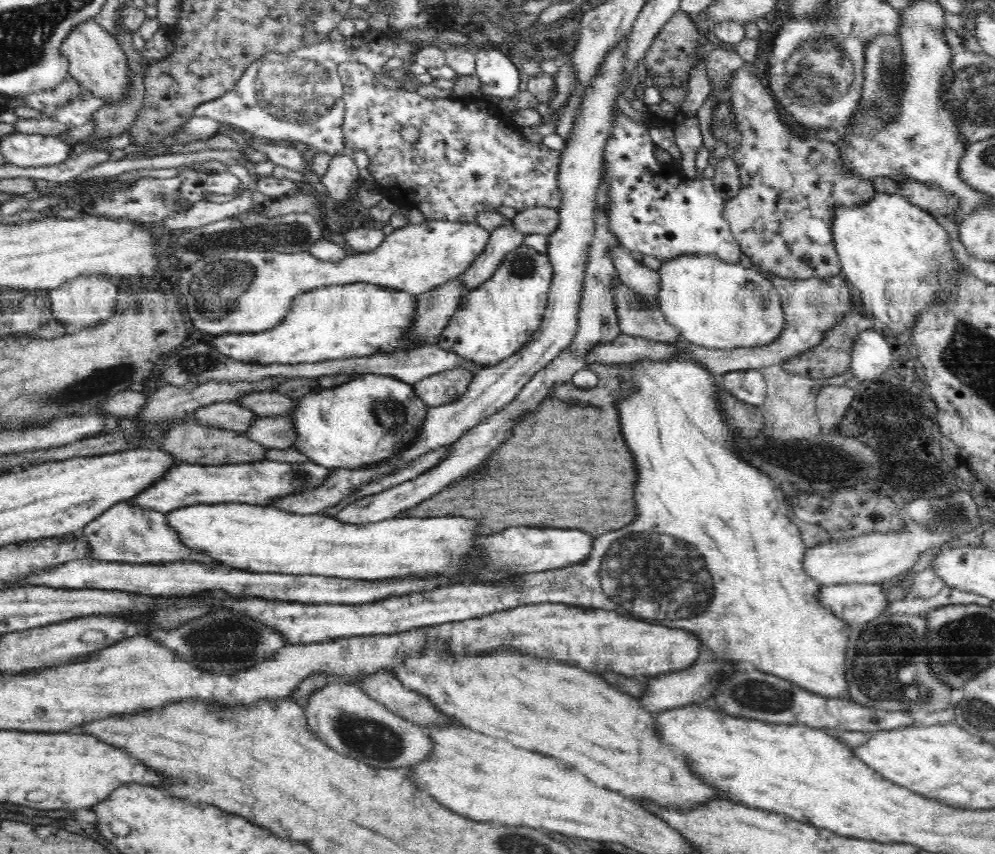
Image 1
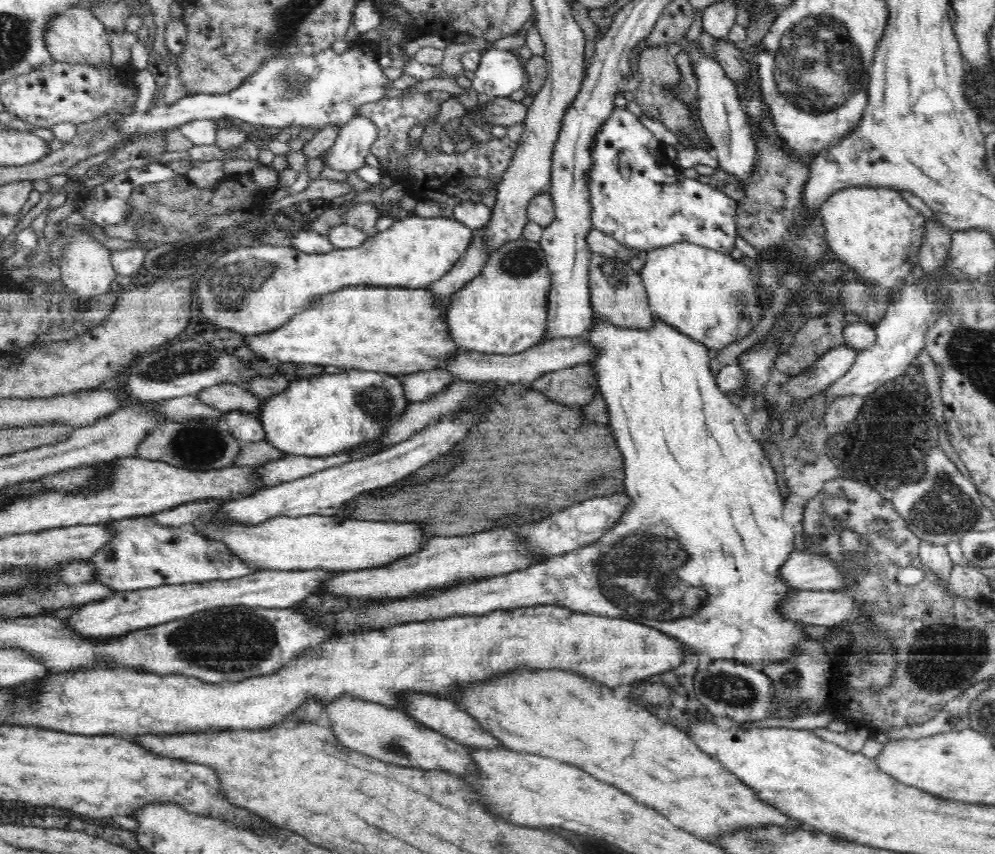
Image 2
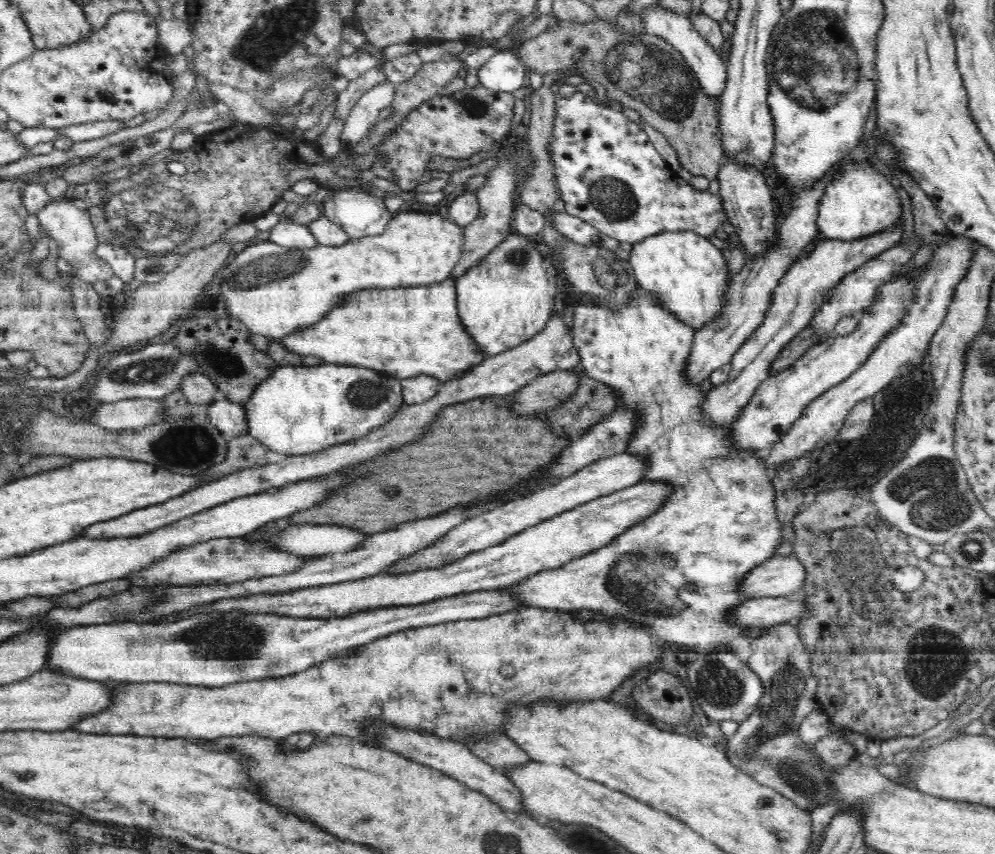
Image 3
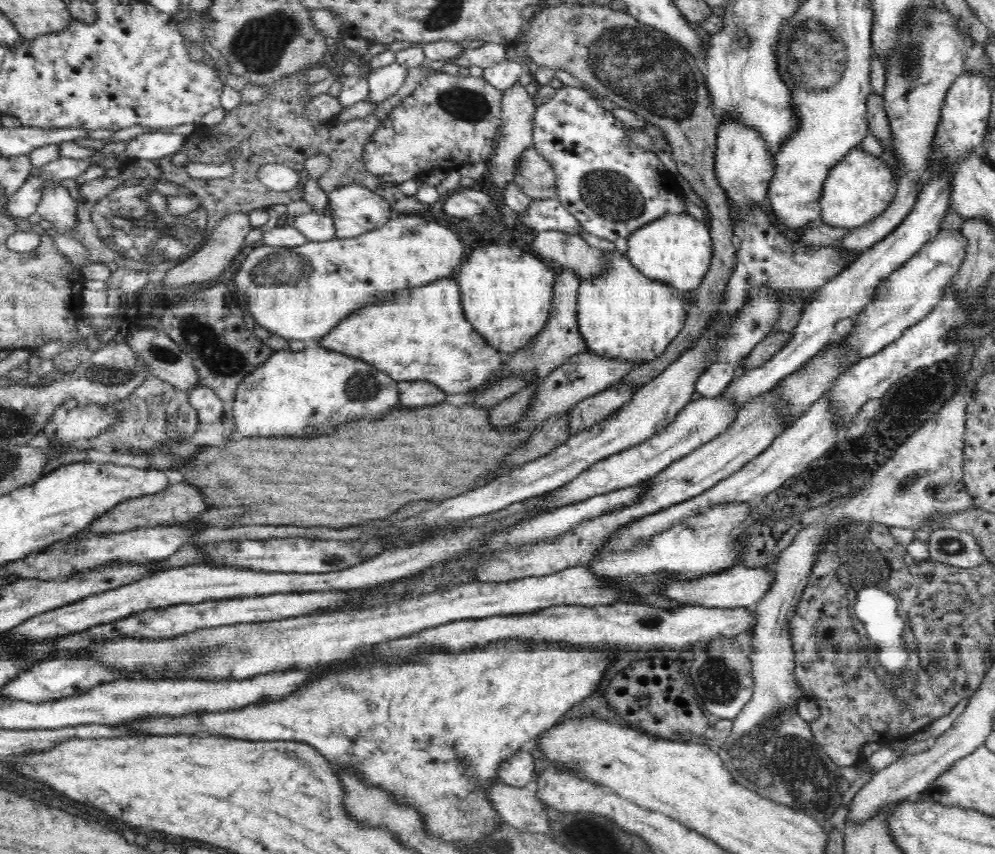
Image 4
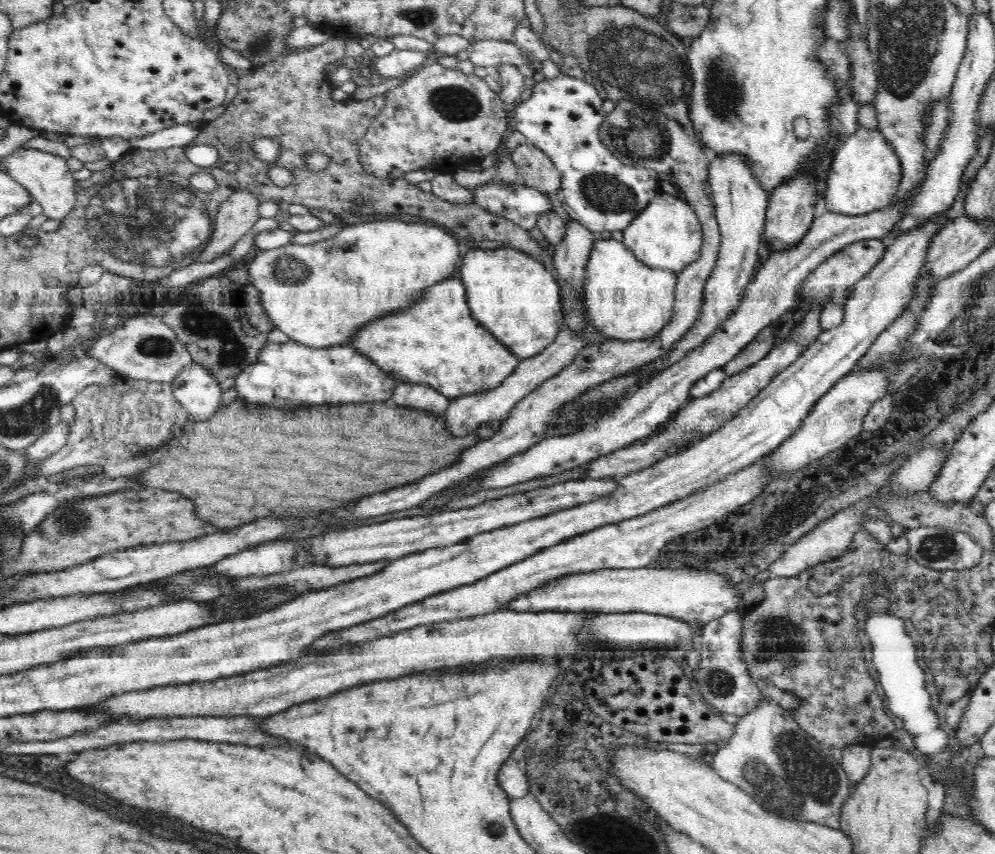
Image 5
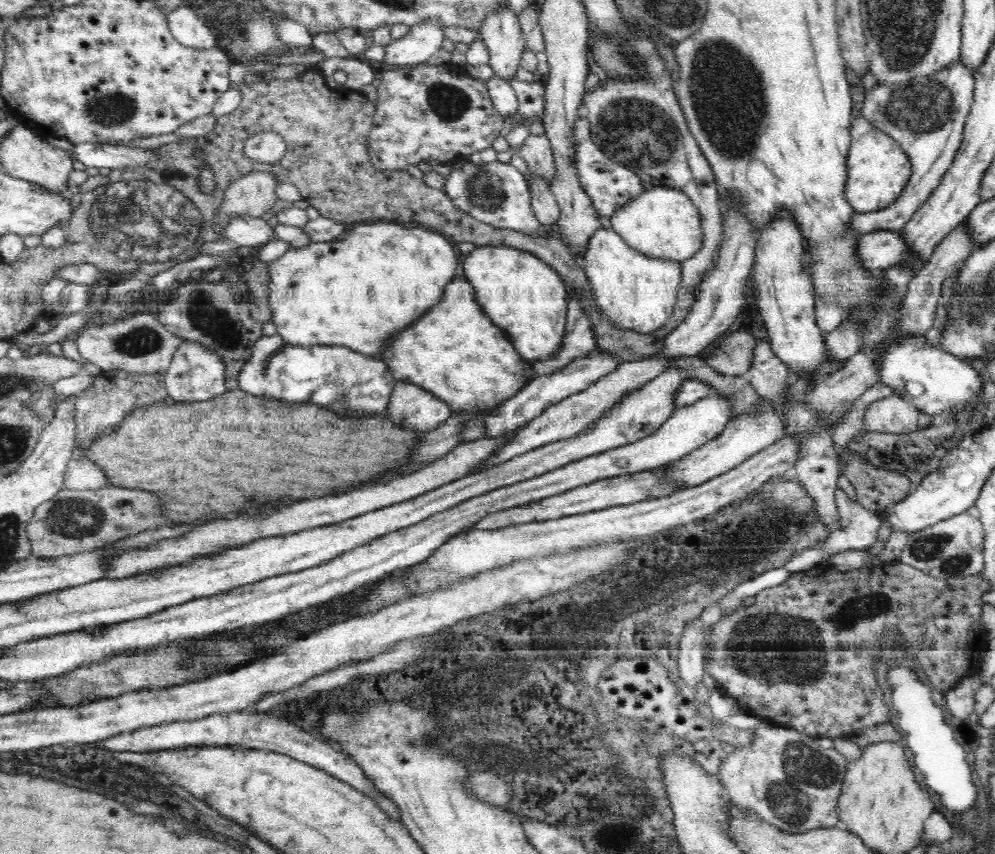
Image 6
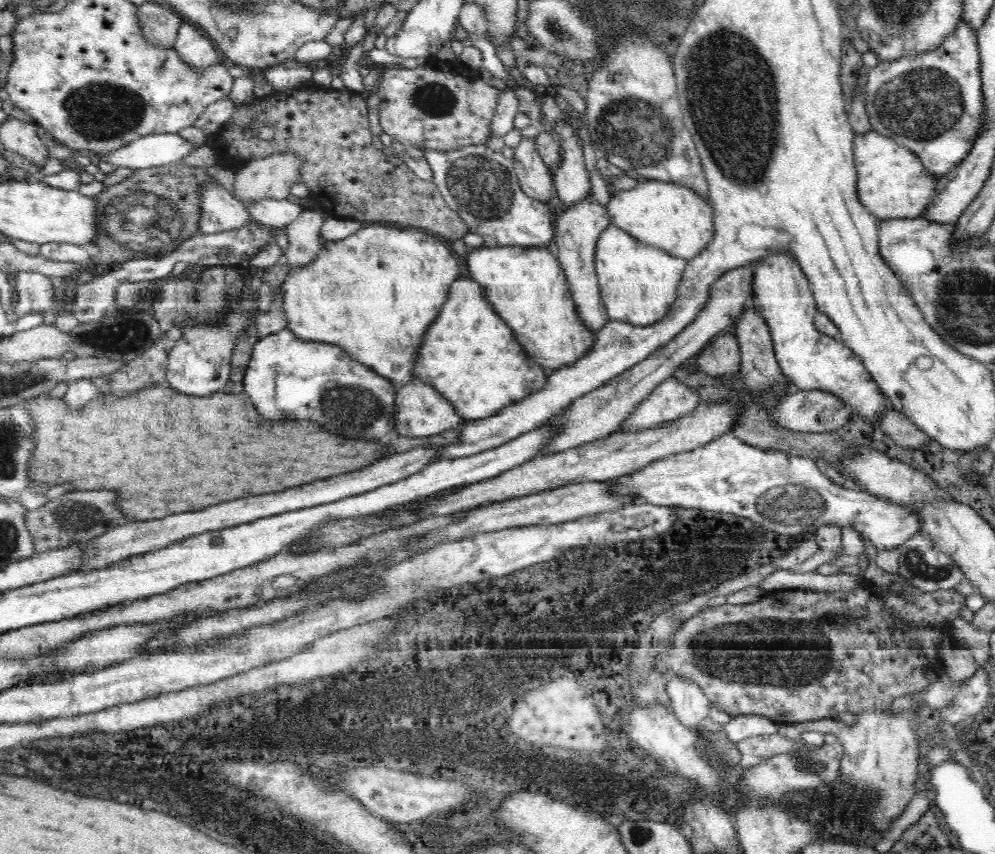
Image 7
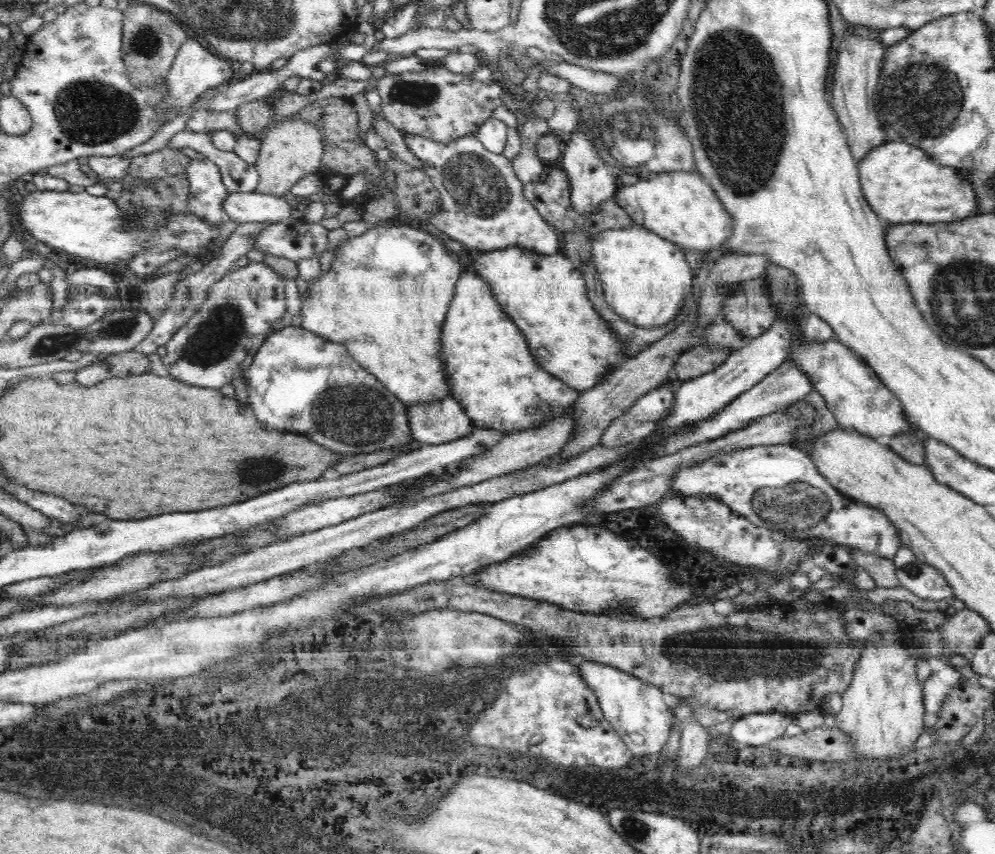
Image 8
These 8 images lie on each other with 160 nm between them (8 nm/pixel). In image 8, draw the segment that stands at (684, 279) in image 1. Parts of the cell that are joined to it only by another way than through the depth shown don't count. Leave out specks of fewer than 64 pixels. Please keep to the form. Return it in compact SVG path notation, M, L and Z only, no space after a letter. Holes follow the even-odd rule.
M698 171L658 174L656 178L618 187L615 194L613 200L624 209L625 216L633 224L656 233L658 237L673 242L687 252L710 251L714 247L720 247L731 231L729 216Z

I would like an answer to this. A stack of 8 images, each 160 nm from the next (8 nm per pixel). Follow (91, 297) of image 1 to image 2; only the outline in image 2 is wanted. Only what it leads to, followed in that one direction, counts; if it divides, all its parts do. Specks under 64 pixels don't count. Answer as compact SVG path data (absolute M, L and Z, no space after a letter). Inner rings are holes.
M77 210L68 215L65 221L68 224L67 234L74 235L74 240L72 240L67 252L64 252L64 258L62 258L62 264L60 265L62 282L64 282L66 290L80 296L80 298L110 292L110 284L117 274L111 265L110 251L106 246L96 241L88 231L80 229L84 226L95 226L95 224L83 217ZM78 234L79 236L77 236Z

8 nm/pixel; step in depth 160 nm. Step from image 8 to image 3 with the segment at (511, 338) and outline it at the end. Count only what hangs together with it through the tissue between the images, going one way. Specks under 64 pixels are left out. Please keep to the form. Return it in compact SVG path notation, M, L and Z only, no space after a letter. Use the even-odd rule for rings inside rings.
M452 277L434 285L356 290L341 301L314 326L292 331L275 342L297 356L310 354L334 365L384 370L398 380L432 374L446 382L460 378L485 359L457 316Z

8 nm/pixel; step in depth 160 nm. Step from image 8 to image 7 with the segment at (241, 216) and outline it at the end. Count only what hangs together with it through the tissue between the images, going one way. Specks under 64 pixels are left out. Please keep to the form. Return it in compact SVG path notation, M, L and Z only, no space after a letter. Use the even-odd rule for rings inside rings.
M288 199L282 200L262 200L247 204L247 210L250 211L254 222L265 226L266 228L285 228L304 210L303 207Z

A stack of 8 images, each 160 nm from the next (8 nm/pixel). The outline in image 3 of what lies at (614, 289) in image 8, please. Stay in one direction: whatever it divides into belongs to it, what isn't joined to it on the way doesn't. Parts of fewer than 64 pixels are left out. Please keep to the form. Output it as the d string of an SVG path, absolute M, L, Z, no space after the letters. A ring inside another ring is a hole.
M638 286L638 292L634 294L634 300L630 302L631 306L628 309L613 311L608 309L601 309L600 306L589 306L584 304L582 298L579 298L579 306L574 310L573 324L571 326L572 340L576 347L578 355L580 355L580 368L584 369L584 373L594 381L601 382L612 389L612 392L617 394L617 405L628 407L632 411L636 411L638 415L638 427L636 428L636 436L630 442L630 446L626 448L626 453L637 456L645 462L645 471L639 479L639 482L661 482L665 486L671 488L669 493L665 496L664 502L660 504L658 510L644 518L642 522L634 524L629 530L626 530L621 536L618 536L608 546L592 550L580 558L570 560L568 565L553 568L553 570L546 570L537 572L536 575L530 576L528 579L522 579L520 582L510 585L508 592L515 602L519 604L526 604L526 606L542 607L544 609L557 609L562 611L572 610L588 610L589 612L600 613L608 617L624 617L638 623L638 626L643 626L646 629L652 630L654 636L659 637L663 641L670 643L678 643L689 647L689 650L704 653L717 653L720 651L731 651L731 643L736 638L744 636L746 628L740 621L736 621L734 617L734 610L738 606L742 606L744 602L748 602L750 597L746 593L740 591L740 584L745 582L747 575L752 573L764 561L770 560L772 556L777 556L775 552L783 541L783 525L779 523L776 516L776 507L774 504L774 487L771 480L773 478L772 469L767 466L764 461L763 454L756 452L755 449L744 449L738 447L738 443L732 439L732 429L730 424L718 425L714 423L710 417L706 417L704 413L704 402L706 402L706 395L699 389L700 384L688 384L685 381L684 369L687 363L688 355L692 346L695 330L690 326L684 324L684 321L677 320L668 310L662 306L658 306L656 301L652 300L652 296Z

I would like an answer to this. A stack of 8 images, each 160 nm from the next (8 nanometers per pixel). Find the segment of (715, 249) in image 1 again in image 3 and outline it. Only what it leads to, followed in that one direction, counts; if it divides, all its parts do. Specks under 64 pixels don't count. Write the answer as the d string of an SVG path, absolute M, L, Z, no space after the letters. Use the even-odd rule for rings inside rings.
M579 91L572 94L572 96L568 96L568 98L558 98L558 100L556 100L552 136L553 138L549 140L549 153L551 160L554 161L553 166L556 169L557 188L560 189L560 196L564 202L565 212L570 216L581 218L589 222L592 226L600 230L600 232L620 242L630 242L634 245L660 233L680 233L684 231L696 233L697 236L702 237L712 236L712 234L716 232L716 228L720 228L720 224L726 222L726 211L723 210L723 204L720 204L720 198L718 198L718 196L714 198L710 192L698 192L698 189L694 189L694 187L685 180L685 175L676 174L672 171L671 167L664 162L662 156L656 151L641 125L630 120L630 118L626 117L620 110L599 105L598 102L594 102L589 96Z

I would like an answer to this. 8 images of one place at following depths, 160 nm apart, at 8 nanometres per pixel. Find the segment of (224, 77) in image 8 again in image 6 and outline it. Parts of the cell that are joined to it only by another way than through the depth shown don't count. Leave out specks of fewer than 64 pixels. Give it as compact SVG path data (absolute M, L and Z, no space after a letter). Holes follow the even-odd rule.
M184 1L168 14L167 20L172 37L184 46L192 49L208 49L215 46L214 34L206 26L198 6Z

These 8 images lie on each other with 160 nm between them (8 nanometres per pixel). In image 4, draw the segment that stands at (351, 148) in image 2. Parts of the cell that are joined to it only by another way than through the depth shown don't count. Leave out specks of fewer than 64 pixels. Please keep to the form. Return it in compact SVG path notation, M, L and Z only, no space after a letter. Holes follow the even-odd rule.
M395 62L388 67L380 68L380 70L368 71L367 81L370 95L366 102L376 106L378 102L384 102L386 98L396 94L404 85L408 70L408 66Z

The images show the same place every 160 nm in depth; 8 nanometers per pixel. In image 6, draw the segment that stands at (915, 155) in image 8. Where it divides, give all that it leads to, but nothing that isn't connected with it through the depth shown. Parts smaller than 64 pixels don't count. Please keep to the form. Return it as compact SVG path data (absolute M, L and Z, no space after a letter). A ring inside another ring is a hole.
M857 115L850 128L851 142L846 157L846 177L843 187L844 198L857 213L882 210L896 202L908 180L912 177L909 157L884 131L876 128L869 120Z

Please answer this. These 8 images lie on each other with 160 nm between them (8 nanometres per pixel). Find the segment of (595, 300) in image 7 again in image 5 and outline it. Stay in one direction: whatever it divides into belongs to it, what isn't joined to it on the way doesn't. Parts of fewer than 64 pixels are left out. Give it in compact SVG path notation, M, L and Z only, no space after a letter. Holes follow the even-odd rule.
M562 327L558 336L542 352L521 360L512 374L502 384L496 385L484 392L468 394L453 399L446 409L444 418L448 422L450 431L454 435L462 437L470 431L477 431L479 425L484 421L501 421L505 419L522 398L528 396L533 390L536 390L548 378L552 378L552 375L560 370L564 370L564 367L568 366L576 358L577 352L587 344L588 342L584 341L584 337L580 333L572 331L570 327Z

